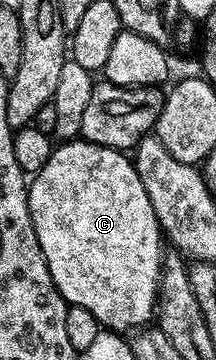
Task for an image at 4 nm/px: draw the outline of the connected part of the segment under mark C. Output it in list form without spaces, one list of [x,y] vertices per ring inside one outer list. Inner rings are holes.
[[[80,137],[58,142],[53,148],[51,157],[47,157],[47,165],[43,165],[43,169],[39,169],[37,174],[32,176],[29,183],[29,208],[31,221],[35,225],[35,237],[39,237],[39,249],[43,249],[43,257],[47,257],[47,269],[51,269],[51,281],[55,281],[59,293],[68,306],[88,309],[95,316],[95,321],[101,323],[102,328],[113,333],[126,333],[125,331],[132,332],[134,329],[144,328],[154,318],[157,306],[157,286],[161,280],[163,232],[155,217],[151,197],[147,197],[147,189],[143,189],[143,181],[139,181],[139,173],[134,160],[126,152],[88,143],[86,139]]]

